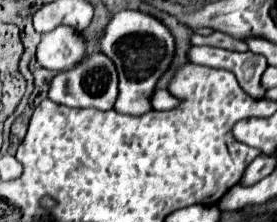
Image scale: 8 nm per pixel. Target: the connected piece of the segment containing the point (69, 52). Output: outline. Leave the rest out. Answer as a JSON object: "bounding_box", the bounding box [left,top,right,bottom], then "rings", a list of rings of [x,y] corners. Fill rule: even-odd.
{"bounding_box":[37,26,85,72],"rings":[[[57,26],[57,30],[43,36],[37,48],[37,62],[55,72],[77,66],[85,56],[85,42],[79,34],[73,34],[69,26]]]}

